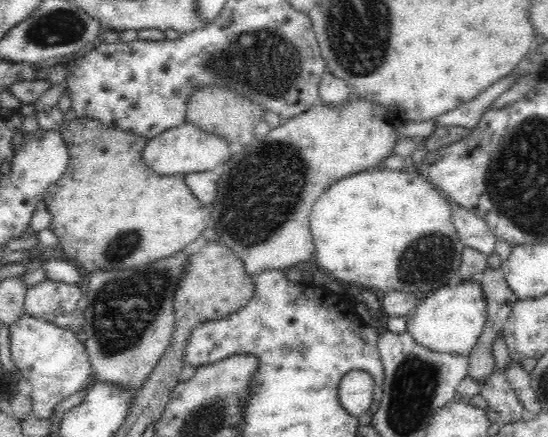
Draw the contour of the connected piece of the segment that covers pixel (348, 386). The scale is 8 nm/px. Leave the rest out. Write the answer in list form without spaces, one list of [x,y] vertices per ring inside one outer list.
[[[348,371],[338,385],[340,406],[348,414],[358,418],[363,413],[368,412],[370,403],[372,403],[372,391],[374,391],[374,382],[372,382],[372,376],[368,372]]]

